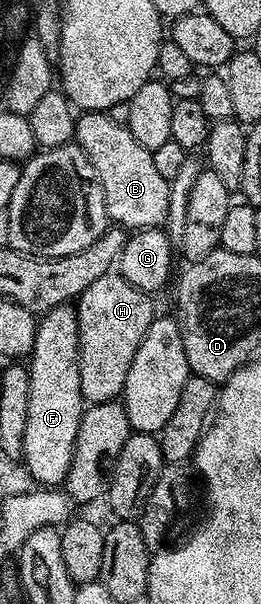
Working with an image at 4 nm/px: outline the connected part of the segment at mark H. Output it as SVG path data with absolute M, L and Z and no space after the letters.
M116 272L94 280L80 294L74 309L80 329L81 392L85 403L110 402L123 395L134 352L138 352L138 344L142 344L142 336L146 336L154 317L151 300Z

